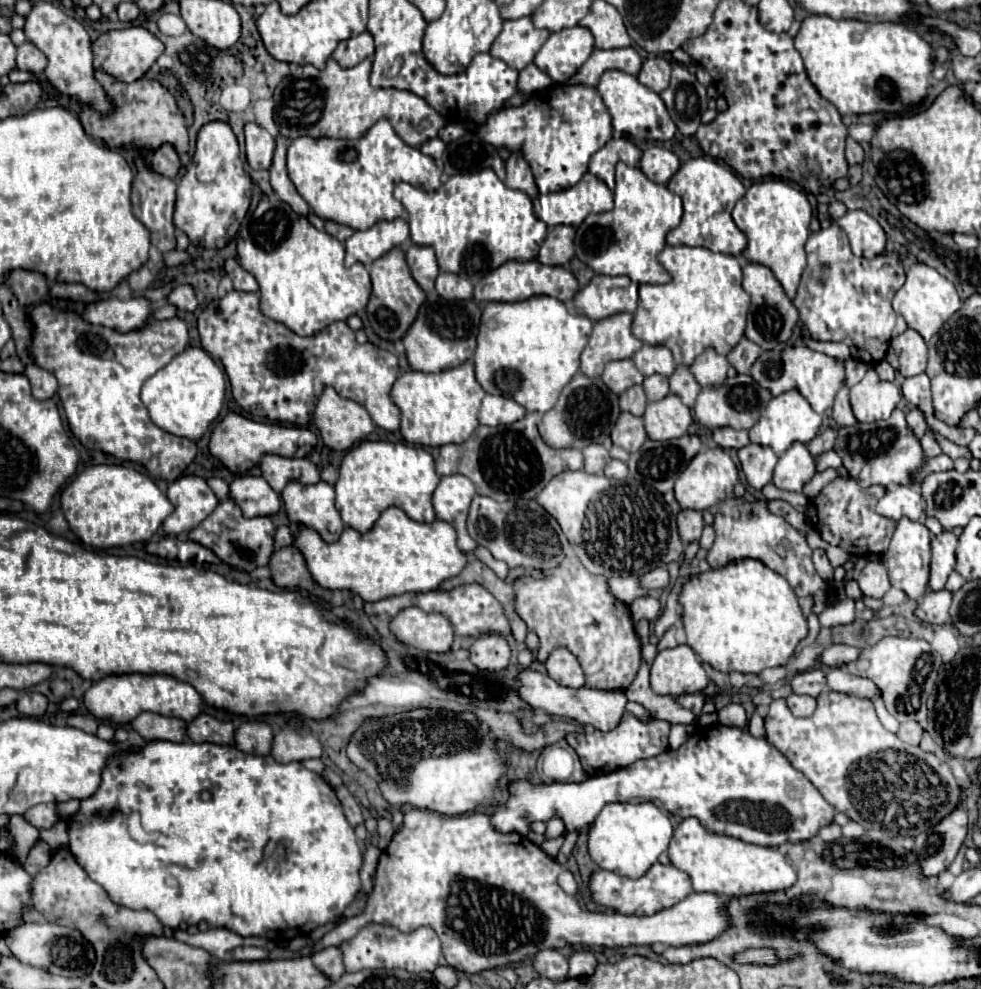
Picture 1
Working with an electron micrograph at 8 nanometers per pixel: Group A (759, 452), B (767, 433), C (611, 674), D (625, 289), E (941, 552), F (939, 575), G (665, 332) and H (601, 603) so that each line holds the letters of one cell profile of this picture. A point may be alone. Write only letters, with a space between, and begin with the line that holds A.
A
B
C H
D
E F
G

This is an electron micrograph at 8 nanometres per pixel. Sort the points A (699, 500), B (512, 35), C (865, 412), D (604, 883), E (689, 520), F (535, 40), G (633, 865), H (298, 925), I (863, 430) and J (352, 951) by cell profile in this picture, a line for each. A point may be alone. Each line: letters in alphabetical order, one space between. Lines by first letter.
A
B F
C
D
E
G
H
I
J

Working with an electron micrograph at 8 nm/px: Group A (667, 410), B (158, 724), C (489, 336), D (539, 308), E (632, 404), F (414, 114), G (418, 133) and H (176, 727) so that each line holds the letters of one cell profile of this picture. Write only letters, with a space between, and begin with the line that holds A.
A
B H
C D
E
F G

